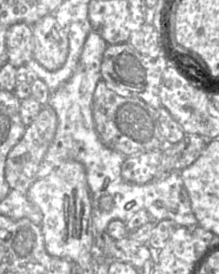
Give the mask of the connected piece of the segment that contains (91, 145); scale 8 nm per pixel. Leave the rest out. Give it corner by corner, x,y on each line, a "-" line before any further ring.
91,31
86,38
84,48
82,50
74,73
68,79
68,81
66,81
54,92
51,92
46,105
50,107
56,114
57,128
54,139
39,166
38,172
36,173
36,178
41,178
50,174
58,166
67,161
77,161
81,163
86,171
87,184
92,200
92,208
94,207
94,202
96,202
100,204
100,208
102,208
103,206
108,206
109,204
116,205
116,203
129,203
131,207
141,207
141,205
144,204
147,209
150,209
142,210
147,211
153,220
138,228
137,230
129,232
129,235
126,237
141,244
145,244
150,239
152,230
155,226
156,221
158,220
169,219
173,221
175,225
184,226
187,228
193,228
197,226
198,221
191,208
191,202
188,193
184,187
183,178
178,172
170,172
170,174
167,174
162,178
153,180
152,182
142,185
126,182
121,176
121,166
127,156
109,149
100,140
95,129
92,115
92,98
94,90
98,82
101,80
100,66
103,53
107,46
108,44
105,40
103,40
96,32

